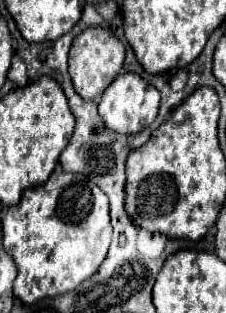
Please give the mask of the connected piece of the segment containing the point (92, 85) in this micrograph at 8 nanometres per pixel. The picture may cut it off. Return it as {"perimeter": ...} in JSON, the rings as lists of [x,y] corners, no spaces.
{"perimeter":[[[88,27],[72,43],[68,55],[68,73],[74,83],[74,91],[82,99],[98,99],[104,89],[118,77],[124,65],[124,45],[108,27]]]}

